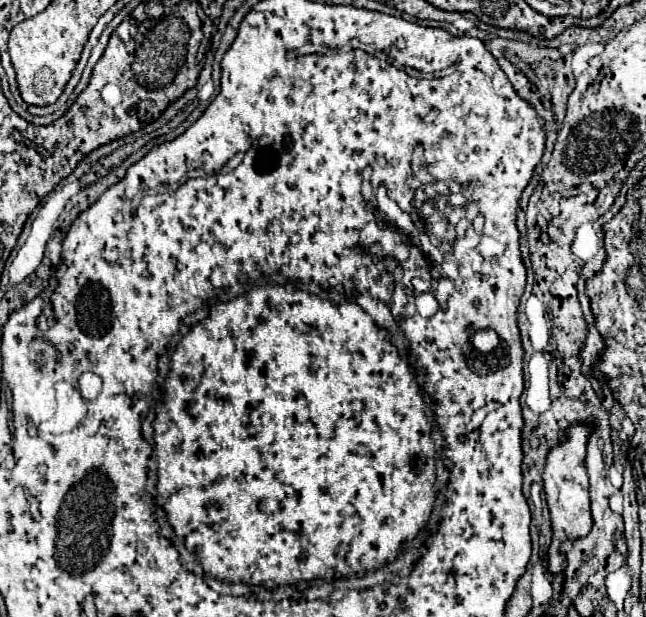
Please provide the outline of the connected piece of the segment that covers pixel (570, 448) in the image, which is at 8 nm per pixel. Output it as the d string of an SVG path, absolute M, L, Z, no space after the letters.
M578 422L578 424L570 424L564 430L564 442L560 442L558 446L554 446L548 452L546 458L546 466L542 472L542 484L544 484L544 492L546 492L546 502L548 502L548 510L550 510L550 518L552 518L552 544L550 544L550 566L548 570L552 574L558 574L564 566L564 554L560 552L560 544L570 540L575 541L582 536L588 536L588 532L592 530L592 512L590 512L590 498L588 498L588 472L586 472L586 444L590 434L594 432L594 424L588 422Z

